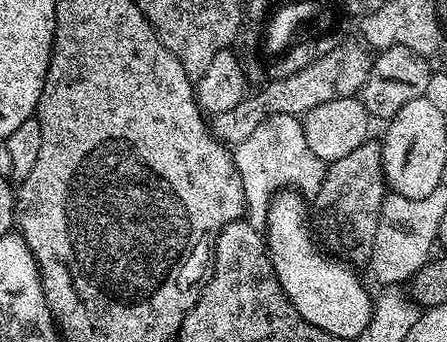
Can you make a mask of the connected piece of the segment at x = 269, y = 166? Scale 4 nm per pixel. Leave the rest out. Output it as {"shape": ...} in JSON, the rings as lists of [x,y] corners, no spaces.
{"shape":[[[274,115],[245,135],[248,136],[241,141],[240,148],[235,148],[234,158],[242,177],[246,215],[252,223],[260,225],[267,220],[270,197],[281,189],[291,189],[304,197],[315,196],[324,180],[326,164],[310,153],[303,122],[297,116]]]}

